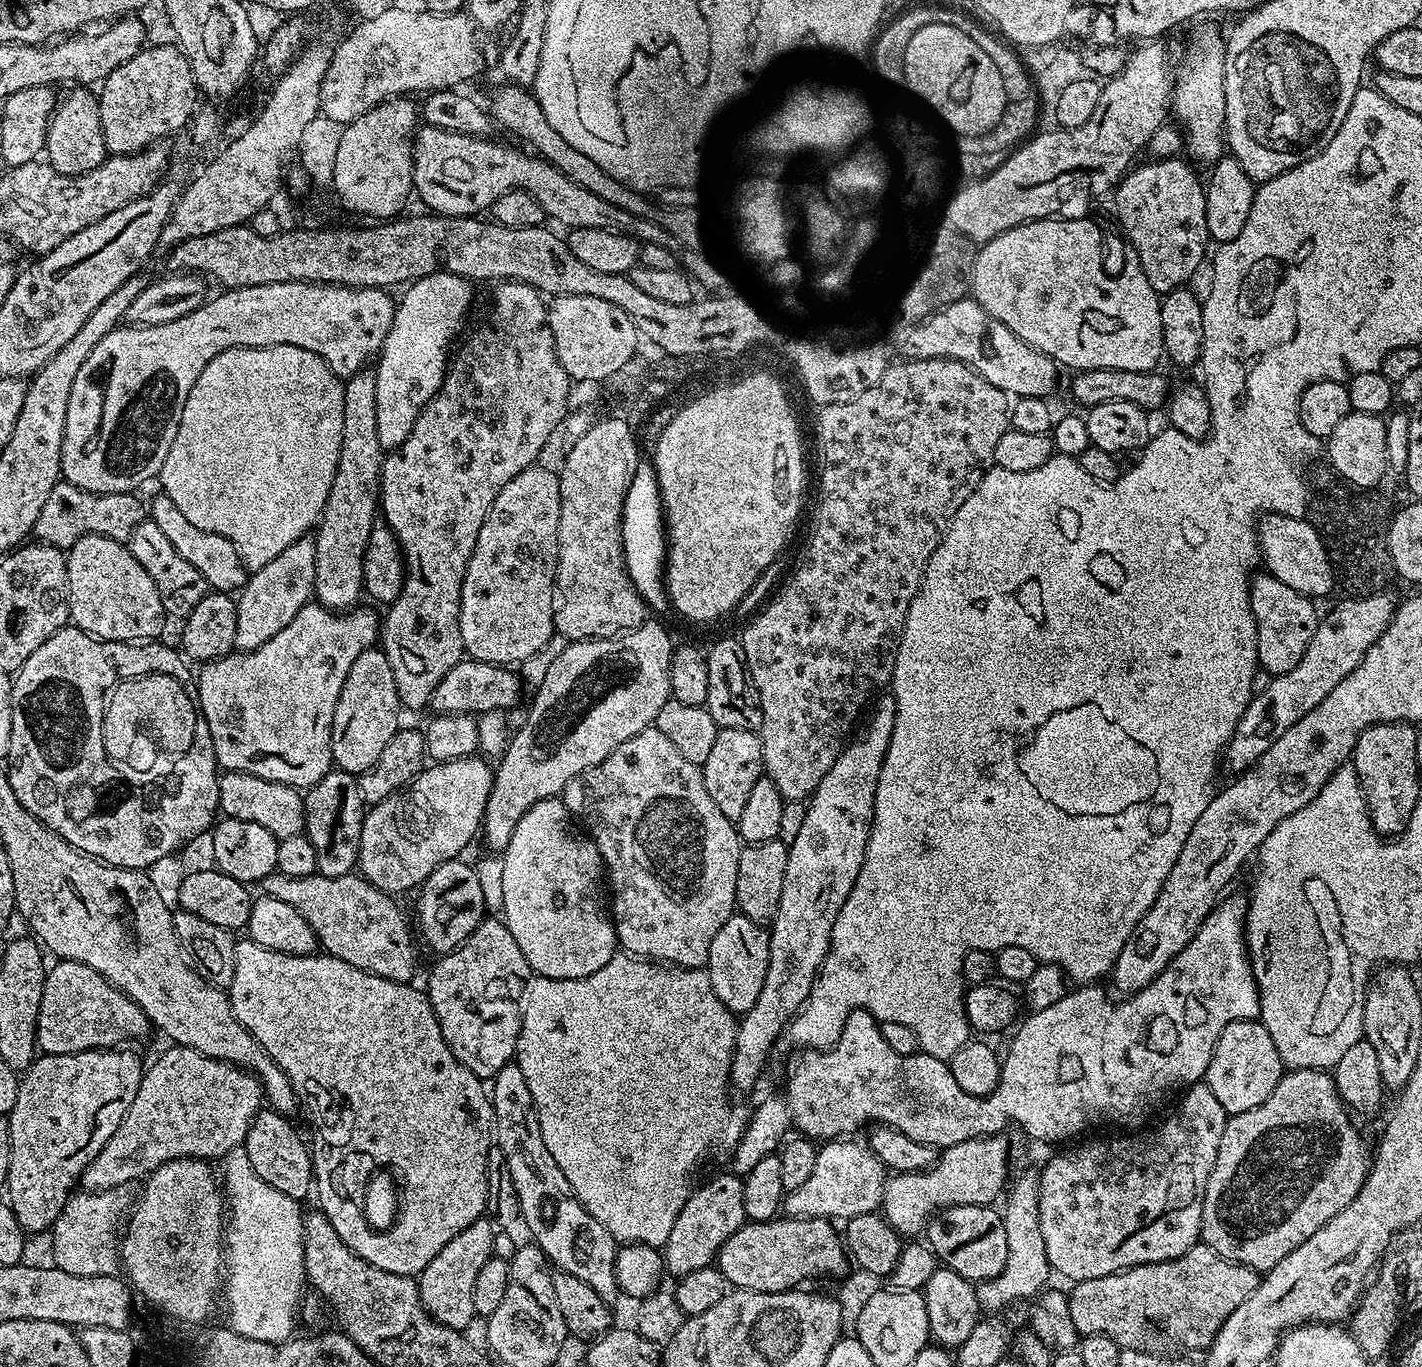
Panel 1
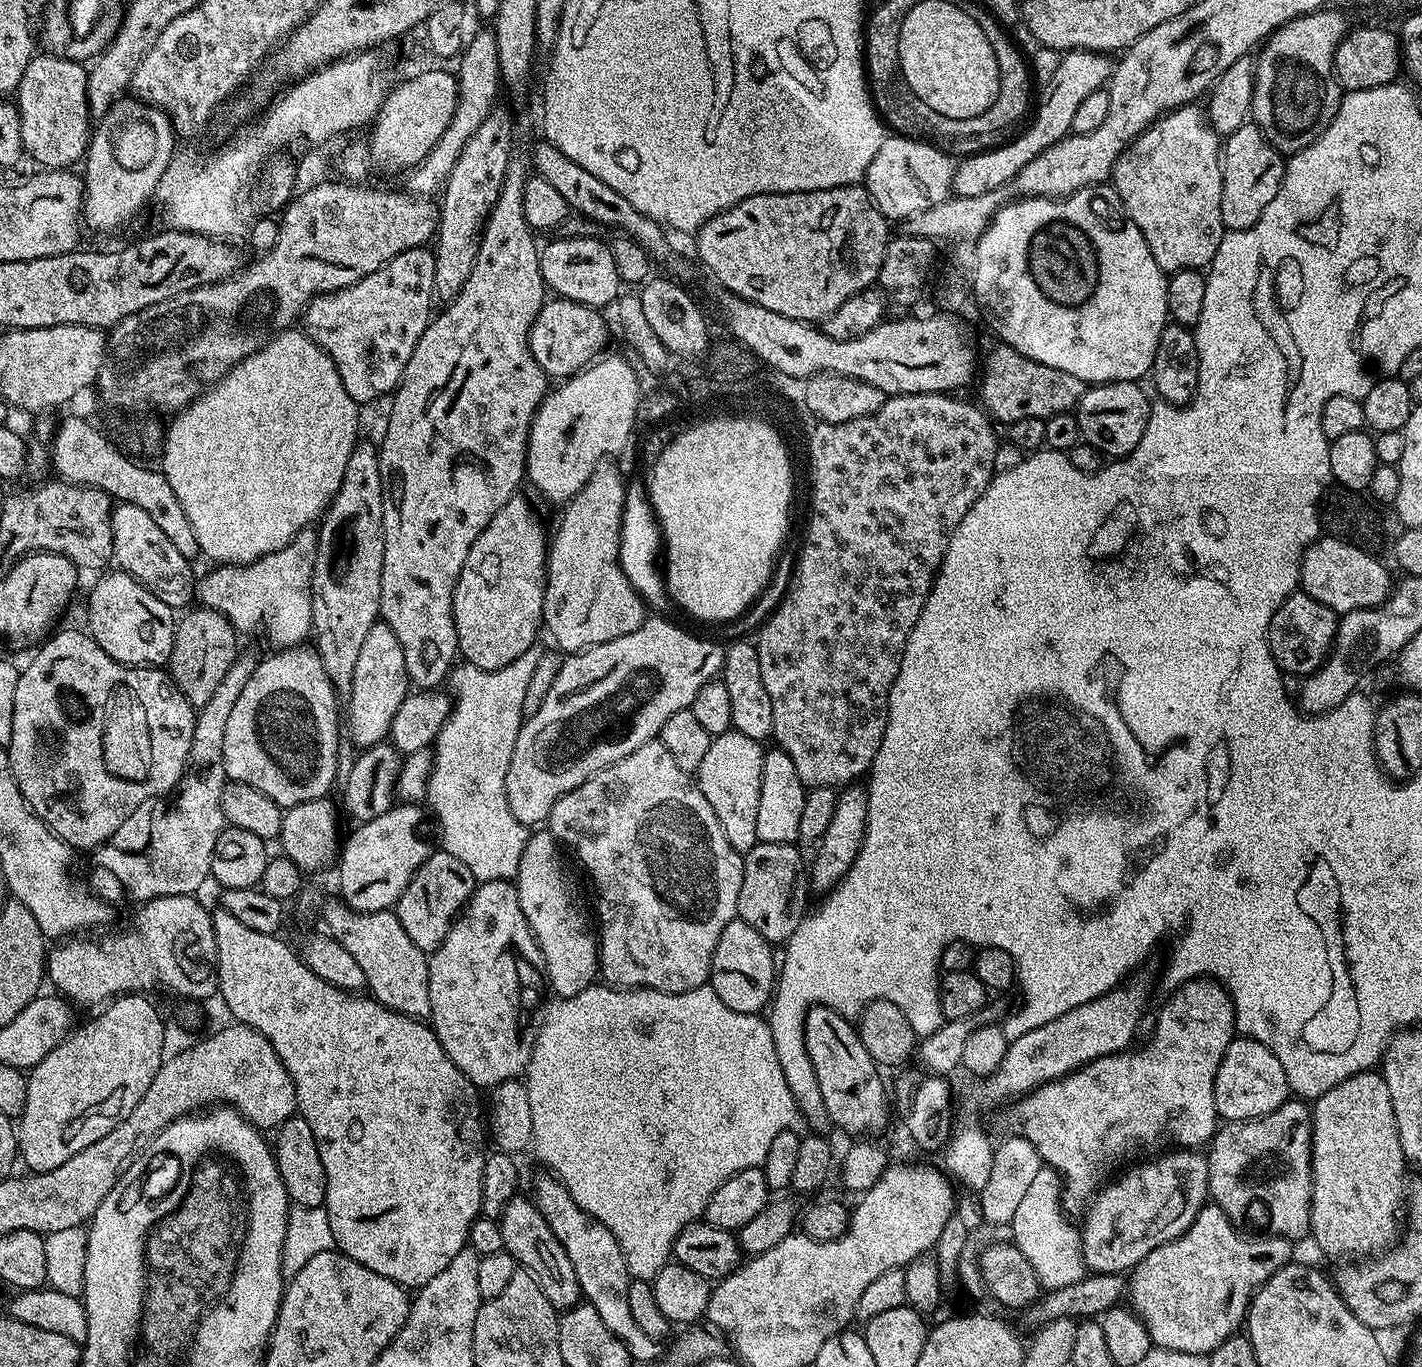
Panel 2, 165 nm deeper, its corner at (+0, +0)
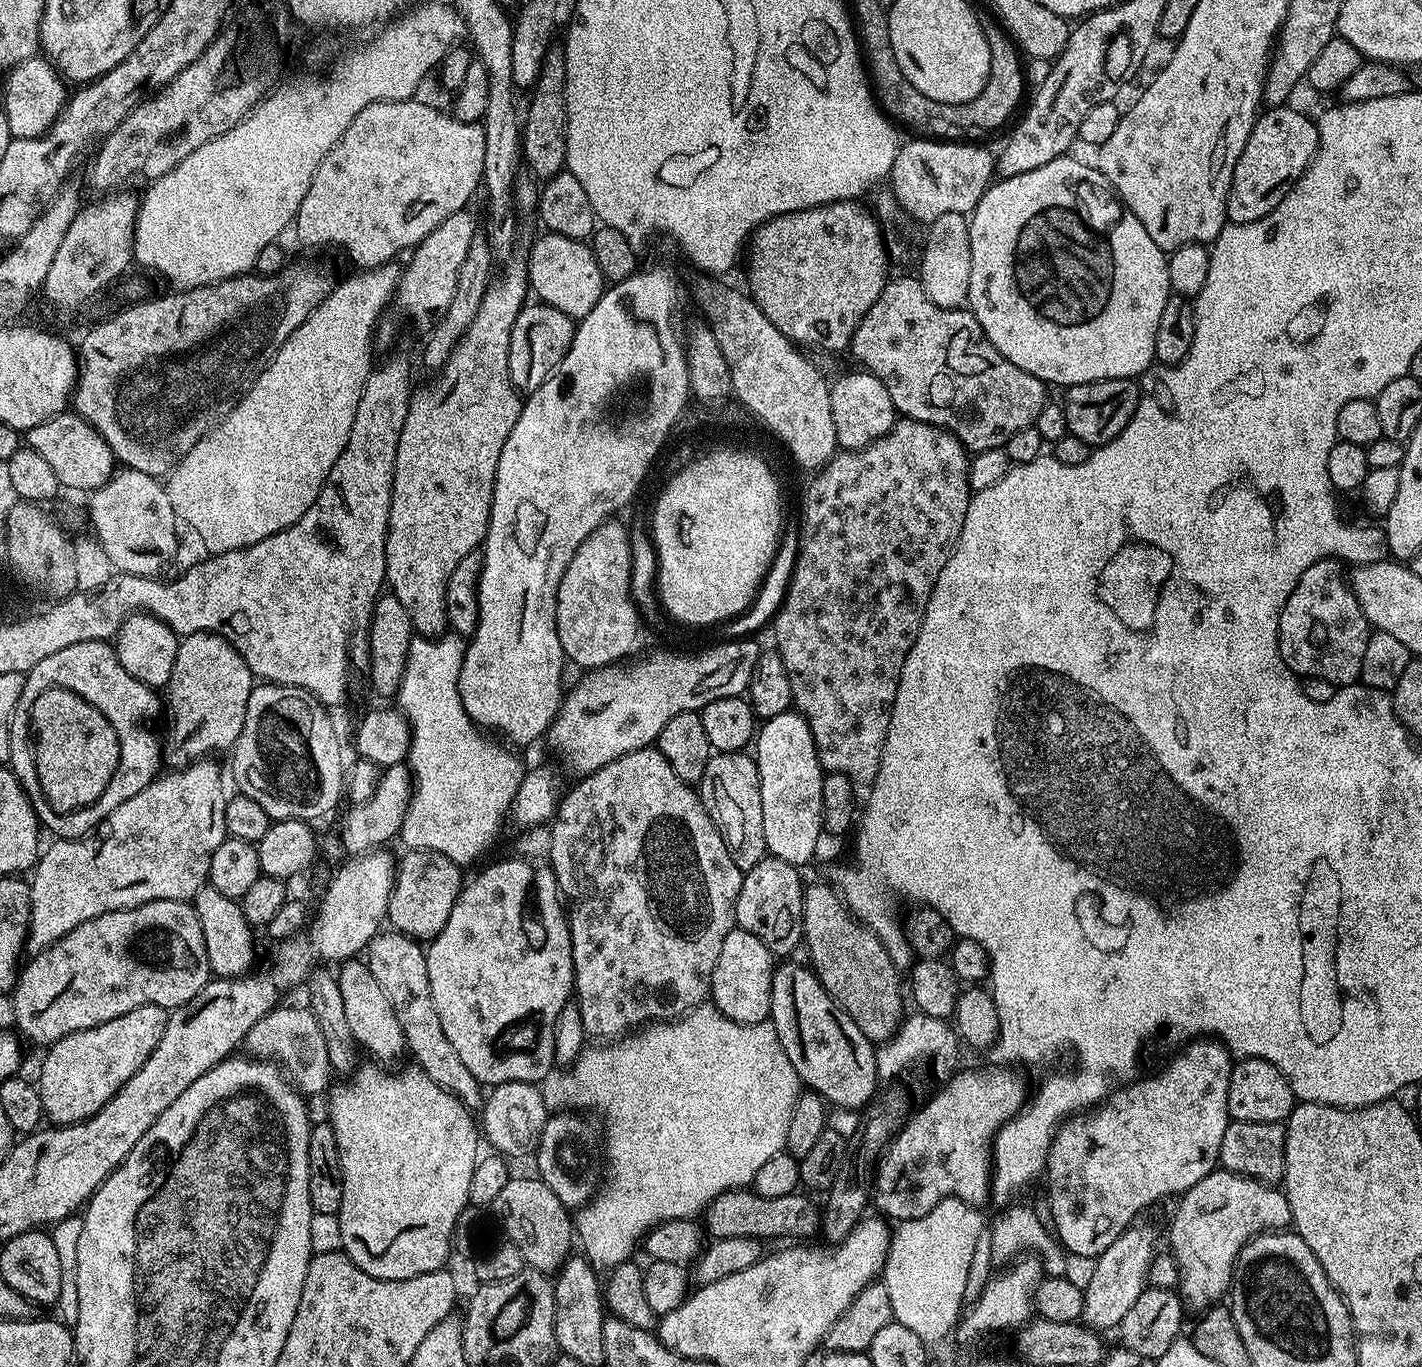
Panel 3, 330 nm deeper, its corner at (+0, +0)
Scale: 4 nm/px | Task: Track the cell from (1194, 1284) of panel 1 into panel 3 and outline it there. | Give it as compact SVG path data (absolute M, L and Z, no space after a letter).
M1217 1170L1211 1172L1202 1182L1190 1186L1188 1192L1179 1197L1180 1205L1172 1216L1172 1225L1168 1228L1168 1240L1172 1243L1170 1252L1176 1258L1180 1269L1178 1285L1179 1295L1185 1305L1207 1310L1229 1295L1232 1286L1232 1274L1236 1270L1236 1259L1240 1257L1242 1246L1246 1246L1253 1236L1262 1232L1284 1230L1291 1225L1290 1202L1279 1187L1263 1180L1252 1180L1248 1176L1239 1176L1236 1172Z

